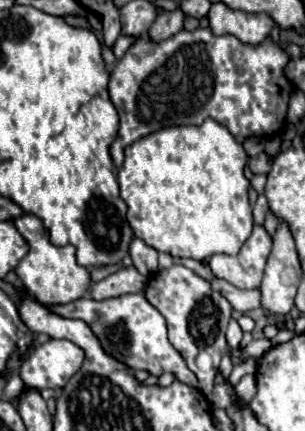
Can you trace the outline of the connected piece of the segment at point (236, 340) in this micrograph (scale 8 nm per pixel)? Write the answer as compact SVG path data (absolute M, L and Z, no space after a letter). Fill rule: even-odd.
M232 319L232 321L229 322L225 337L231 348L236 348L239 346L243 338L243 331L241 330L236 319Z

